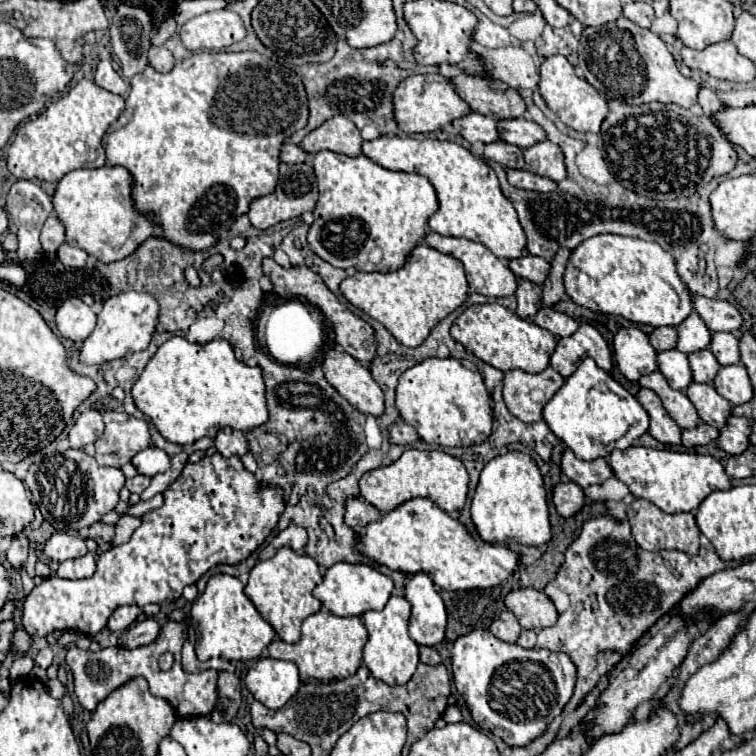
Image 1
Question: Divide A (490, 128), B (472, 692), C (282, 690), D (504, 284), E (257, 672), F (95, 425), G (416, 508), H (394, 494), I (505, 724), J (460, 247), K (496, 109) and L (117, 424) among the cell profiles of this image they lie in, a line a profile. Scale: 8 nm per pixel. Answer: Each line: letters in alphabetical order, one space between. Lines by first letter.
A
B I
C E
D J
F
G
H
K
L

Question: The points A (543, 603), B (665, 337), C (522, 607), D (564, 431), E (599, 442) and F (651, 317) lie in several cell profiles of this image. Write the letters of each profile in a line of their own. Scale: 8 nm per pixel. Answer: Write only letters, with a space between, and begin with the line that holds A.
A C
B
D E
F

